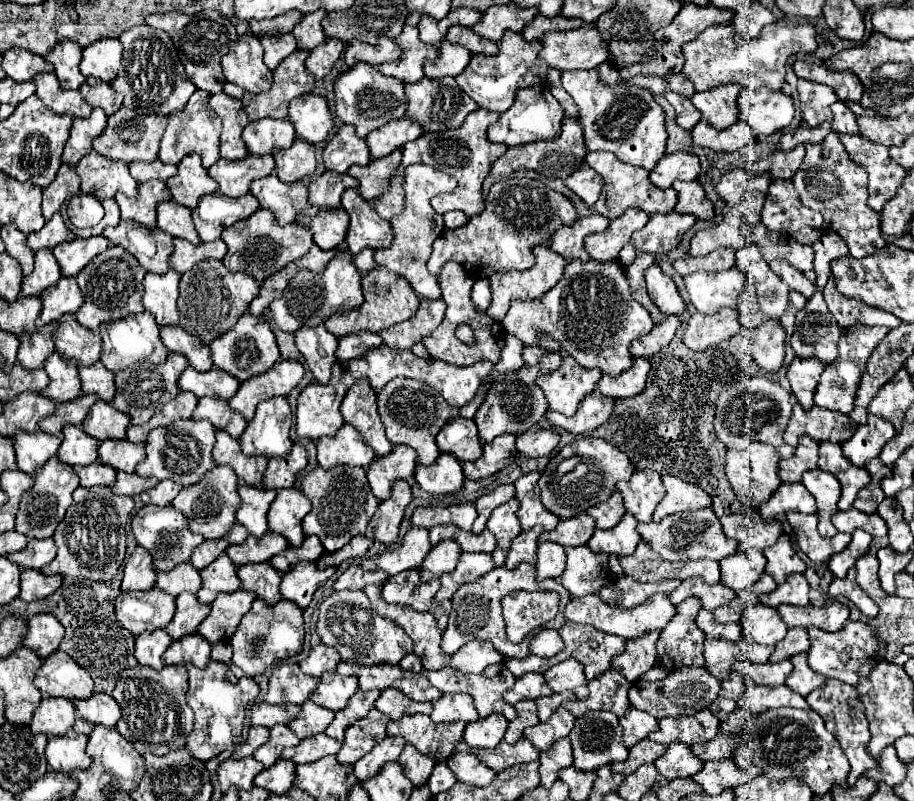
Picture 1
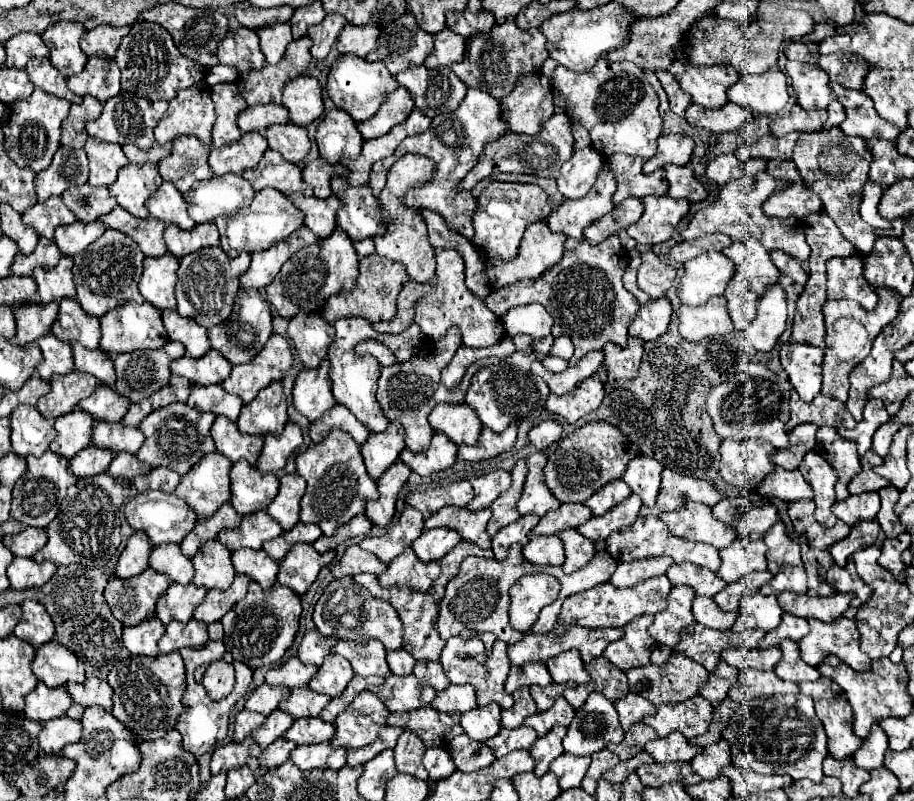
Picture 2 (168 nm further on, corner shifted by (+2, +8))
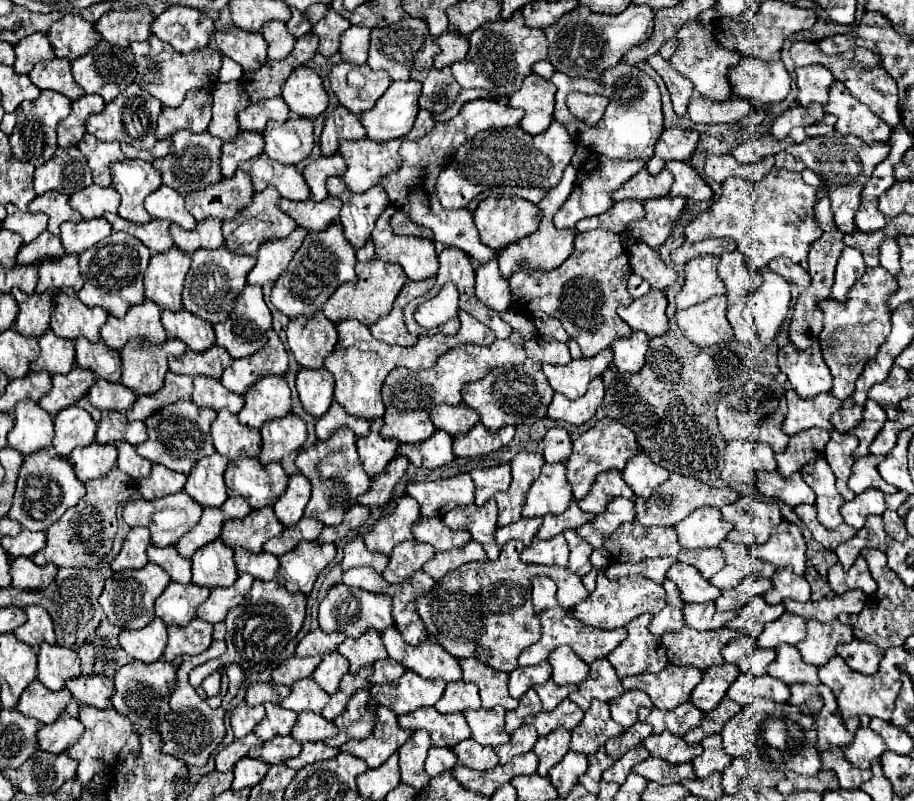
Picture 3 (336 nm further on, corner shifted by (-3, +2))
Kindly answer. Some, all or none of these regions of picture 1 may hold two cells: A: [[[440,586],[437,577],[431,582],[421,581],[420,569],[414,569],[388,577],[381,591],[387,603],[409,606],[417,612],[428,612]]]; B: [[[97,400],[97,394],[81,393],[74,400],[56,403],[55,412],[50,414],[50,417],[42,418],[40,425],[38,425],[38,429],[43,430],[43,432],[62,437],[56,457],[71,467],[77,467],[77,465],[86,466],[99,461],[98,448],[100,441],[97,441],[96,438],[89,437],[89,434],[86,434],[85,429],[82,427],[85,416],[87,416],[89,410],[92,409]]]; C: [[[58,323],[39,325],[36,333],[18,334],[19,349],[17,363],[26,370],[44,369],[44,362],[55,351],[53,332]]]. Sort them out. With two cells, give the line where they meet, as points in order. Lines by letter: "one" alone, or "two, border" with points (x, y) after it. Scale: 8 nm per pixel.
A: one
B: two, border (81, 425), (67, 424), (60, 431), (62, 436)
C: one

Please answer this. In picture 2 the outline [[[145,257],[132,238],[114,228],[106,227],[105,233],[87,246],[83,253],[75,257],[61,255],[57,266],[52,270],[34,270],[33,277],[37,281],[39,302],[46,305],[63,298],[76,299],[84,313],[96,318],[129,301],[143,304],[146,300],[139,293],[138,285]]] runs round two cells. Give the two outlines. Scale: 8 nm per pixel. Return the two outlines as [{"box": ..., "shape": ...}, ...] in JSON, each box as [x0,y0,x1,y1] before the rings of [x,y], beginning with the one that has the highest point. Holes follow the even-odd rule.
[{"box":[74,227,145,318],"shape":[[[106,227],[105,233],[92,242],[83,253],[74,257],[74,282],[76,302],[79,302],[84,313],[100,318],[114,308],[123,306],[129,301],[137,304],[145,302],[139,293],[145,257],[143,252],[123,232]]]},{"box":[33,255,76,305],"shape":[[[61,255],[57,266],[52,270],[34,270],[33,277],[37,281],[40,304],[46,305],[63,298],[76,299],[73,266],[74,257]]]}]

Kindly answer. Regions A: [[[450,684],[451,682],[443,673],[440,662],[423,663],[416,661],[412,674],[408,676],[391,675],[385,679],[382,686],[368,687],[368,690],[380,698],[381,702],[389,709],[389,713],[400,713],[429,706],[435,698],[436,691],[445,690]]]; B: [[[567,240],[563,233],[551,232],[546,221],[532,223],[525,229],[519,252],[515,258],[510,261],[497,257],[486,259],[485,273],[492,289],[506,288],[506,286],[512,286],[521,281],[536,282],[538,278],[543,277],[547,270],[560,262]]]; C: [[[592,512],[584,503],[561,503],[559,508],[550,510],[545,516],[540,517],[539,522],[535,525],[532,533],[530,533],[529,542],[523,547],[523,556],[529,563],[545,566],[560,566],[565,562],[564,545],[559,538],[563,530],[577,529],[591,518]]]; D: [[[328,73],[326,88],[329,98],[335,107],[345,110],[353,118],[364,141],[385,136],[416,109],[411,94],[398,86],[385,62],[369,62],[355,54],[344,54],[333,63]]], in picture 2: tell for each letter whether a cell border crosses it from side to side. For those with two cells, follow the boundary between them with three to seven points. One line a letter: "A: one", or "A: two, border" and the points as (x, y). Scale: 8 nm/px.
A: two, border (412, 673), (424, 683), (435, 691)
B: one
C: two, border (532, 533), (537, 535), (557, 535)
D: two, border (399, 87), (386, 97), (372, 115), (357, 123)

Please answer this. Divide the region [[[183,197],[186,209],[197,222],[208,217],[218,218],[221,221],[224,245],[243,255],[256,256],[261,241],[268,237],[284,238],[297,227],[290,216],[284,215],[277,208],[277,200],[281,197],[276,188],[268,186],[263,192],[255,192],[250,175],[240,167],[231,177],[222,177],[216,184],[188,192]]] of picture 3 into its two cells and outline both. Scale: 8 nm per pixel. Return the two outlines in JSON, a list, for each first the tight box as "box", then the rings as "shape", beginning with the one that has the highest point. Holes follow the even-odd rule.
[{"box":[183,167,254,222],"shape":[[[238,167],[231,177],[222,177],[216,184],[188,192],[183,197],[186,209],[197,222],[208,217],[223,221],[236,217],[237,212],[246,208],[254,193],[250,175]]]},{"box":[221,186,297,256],"shape":[[[271,186],[266,187],[263,192],[255,192],[250,204],[237,212],[236,217],[221,221],[224,245],[234,252],[256,256],[261,241],[264,239],[268,237],[284,238],[291,235],[297,225],[290,216],[284,215],[284,212],[277,208],[278,199],[281,199],[280,193]]]}]

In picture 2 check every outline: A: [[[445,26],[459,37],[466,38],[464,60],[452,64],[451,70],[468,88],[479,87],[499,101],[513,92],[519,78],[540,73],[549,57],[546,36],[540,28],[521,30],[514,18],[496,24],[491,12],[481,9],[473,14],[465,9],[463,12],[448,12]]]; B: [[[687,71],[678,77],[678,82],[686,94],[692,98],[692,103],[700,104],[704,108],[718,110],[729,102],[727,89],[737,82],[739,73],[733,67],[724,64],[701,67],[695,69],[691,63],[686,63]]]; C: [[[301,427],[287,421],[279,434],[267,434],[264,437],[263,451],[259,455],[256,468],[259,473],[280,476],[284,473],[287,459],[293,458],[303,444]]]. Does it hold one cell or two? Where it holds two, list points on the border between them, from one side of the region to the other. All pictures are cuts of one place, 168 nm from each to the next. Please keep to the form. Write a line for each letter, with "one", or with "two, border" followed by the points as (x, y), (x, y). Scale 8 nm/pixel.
A: two, border (495, 23), (488, 32), (475, 33), (466, 39)
B: one
C: one

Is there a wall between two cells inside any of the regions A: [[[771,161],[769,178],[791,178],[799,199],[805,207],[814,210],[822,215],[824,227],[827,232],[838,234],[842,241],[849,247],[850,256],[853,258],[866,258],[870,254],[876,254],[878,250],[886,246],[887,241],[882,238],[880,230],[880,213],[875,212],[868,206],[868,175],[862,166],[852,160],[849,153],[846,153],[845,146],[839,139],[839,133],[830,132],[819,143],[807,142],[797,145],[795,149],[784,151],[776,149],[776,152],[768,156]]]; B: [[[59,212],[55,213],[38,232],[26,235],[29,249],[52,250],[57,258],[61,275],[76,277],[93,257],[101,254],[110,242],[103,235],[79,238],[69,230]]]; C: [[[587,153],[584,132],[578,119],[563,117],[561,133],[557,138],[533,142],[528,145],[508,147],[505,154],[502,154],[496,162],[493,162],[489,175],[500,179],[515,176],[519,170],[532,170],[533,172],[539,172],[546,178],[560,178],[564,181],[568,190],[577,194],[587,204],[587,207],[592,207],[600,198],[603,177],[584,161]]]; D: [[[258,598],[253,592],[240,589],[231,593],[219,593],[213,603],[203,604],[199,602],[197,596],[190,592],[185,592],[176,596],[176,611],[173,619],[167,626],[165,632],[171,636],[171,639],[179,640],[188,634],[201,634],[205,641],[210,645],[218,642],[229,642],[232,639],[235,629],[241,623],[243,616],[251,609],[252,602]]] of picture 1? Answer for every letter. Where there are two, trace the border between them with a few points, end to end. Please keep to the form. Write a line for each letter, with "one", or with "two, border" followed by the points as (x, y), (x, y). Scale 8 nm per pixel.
A: two, border (804, 145), (804, 155), (792, 178)
B: two, border (75, 237), (70, 241), (62, 241), (53, 250)
C: two, border (584, 161), (574, 170), (563, 180)
D: two, border (210, 605), (208, 614), (197, 626), (198, 632)

